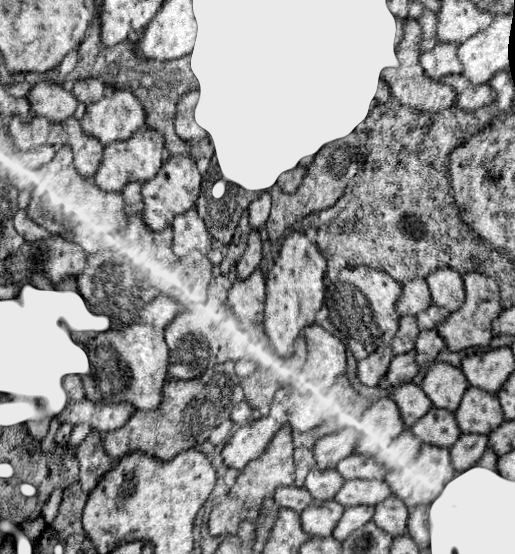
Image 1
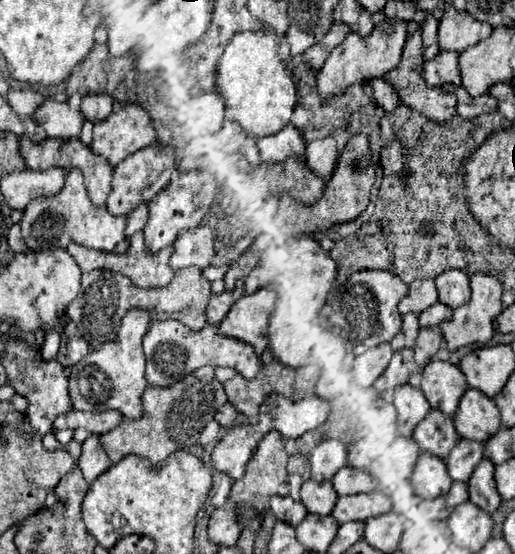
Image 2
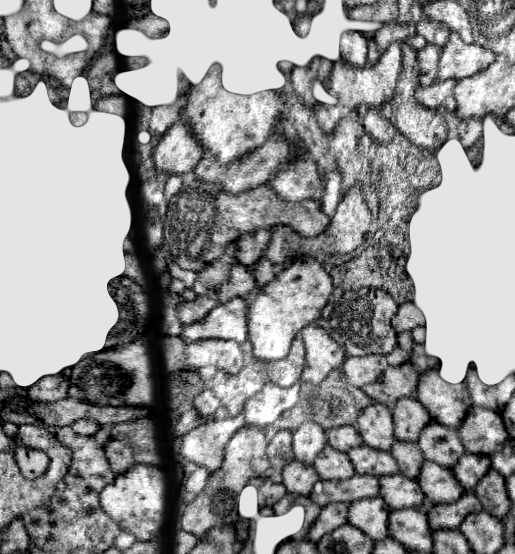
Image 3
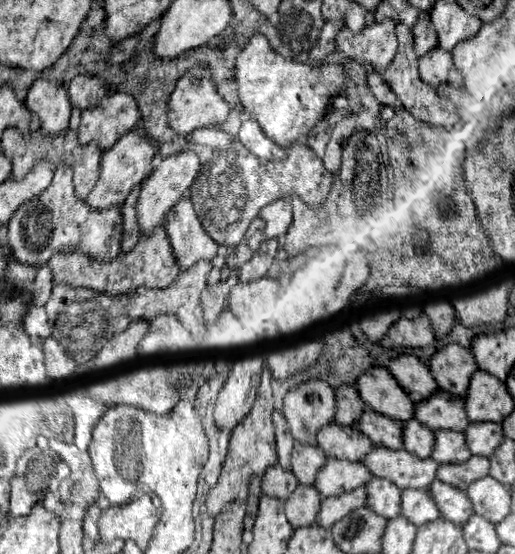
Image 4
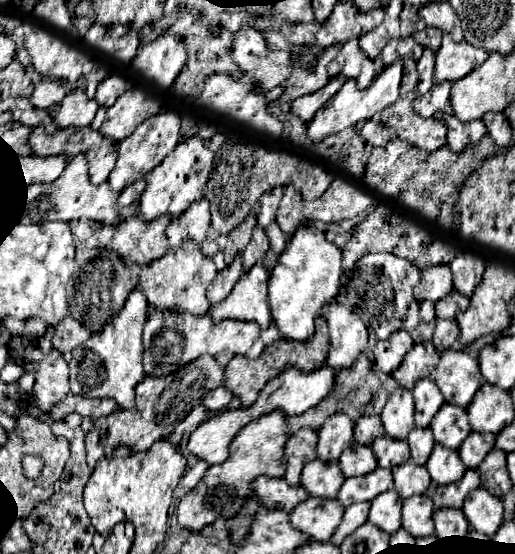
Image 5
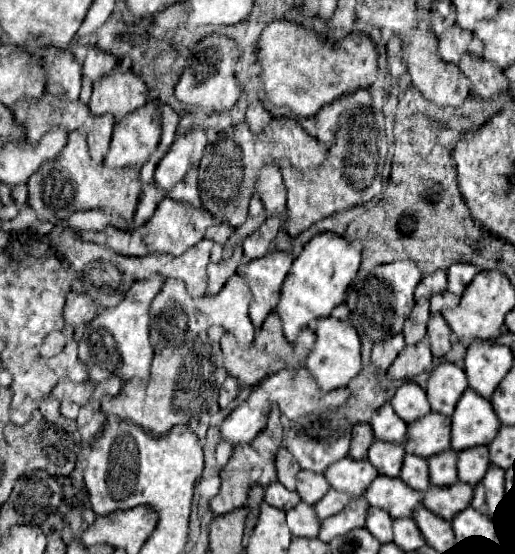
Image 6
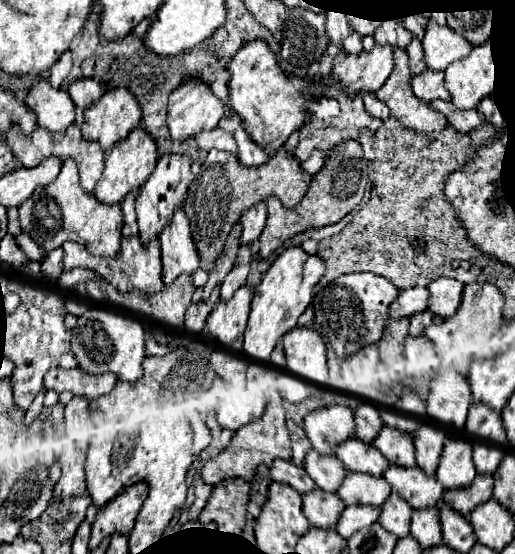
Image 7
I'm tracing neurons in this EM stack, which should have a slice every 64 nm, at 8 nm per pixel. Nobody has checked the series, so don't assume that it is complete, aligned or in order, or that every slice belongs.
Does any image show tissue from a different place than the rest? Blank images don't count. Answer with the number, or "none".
none

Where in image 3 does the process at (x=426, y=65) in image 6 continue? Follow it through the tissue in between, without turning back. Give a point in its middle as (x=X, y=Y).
(x=426, y=129)

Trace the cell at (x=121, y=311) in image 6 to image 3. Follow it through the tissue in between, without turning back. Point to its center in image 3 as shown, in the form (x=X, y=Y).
(x=137, y=375)

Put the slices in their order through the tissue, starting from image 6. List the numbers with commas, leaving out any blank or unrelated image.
6, 4, 7, 1, 2, 5, 3

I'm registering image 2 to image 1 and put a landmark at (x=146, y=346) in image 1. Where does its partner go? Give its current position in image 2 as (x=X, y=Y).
(x=126, y=353)

